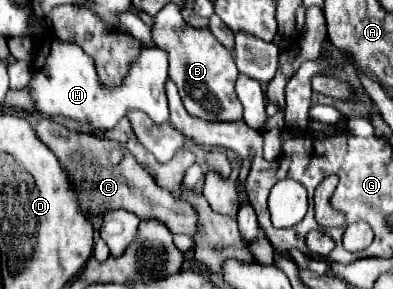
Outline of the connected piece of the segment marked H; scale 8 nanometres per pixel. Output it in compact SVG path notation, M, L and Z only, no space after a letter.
M45 34L41 38L41 46L37 46L37 54L33 60L33 76L27 84L29 96L35 104L35 110L49 116L65 116L77 120L79 124L87 124L93 132L107 132L117 126L117 122L125 116L125 108L139 108L147 112L157 124L169 118L167 96L165 96L165 80L167 80L167 56L161 48L147 50L131 60L129 72L119 86L105 86L99 82L95 60L83 52L81 46L73 42L57 40L53 34Z

